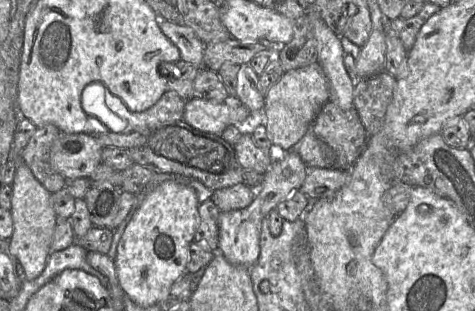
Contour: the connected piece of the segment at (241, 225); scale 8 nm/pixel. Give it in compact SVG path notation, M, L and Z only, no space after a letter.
M293 151L282 160L273 162L264 174L261 191L256 193L253 202L244 209L220 212L218 216L219 252L234 265L250 269L258 260L260 254L260 234L262 221L277 205L286 200L292 193L300 190L306 175L307 165Z

